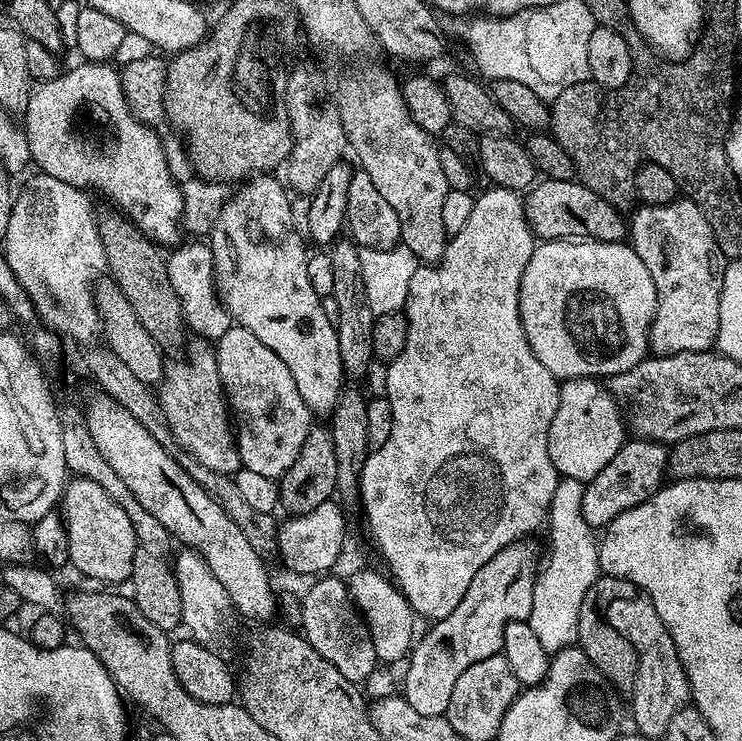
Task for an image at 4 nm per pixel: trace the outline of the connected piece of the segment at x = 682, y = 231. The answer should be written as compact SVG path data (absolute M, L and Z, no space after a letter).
M684 199L671 200L666 206L645 204L630 216L632 249L646 262L646 270L654 278L656 313L648 346L658 356L707 352L715 345L718 334L718 306L726 257L704 209L695 199Z

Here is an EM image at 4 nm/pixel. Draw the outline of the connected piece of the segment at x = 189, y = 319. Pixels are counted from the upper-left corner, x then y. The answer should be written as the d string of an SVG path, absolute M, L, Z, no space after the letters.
M192 242L196 244L181 243L179 246L173 247L167 253L168 273L170 274L170 282L174 285L174 294L178 294L178 302L184 311L184 323L189 329L192 328L201 337L207 338L209 341L215 342L222 338L222 334L226 334L226 330L230 330L234 326L232 316L225 308L224 301L216 287L215 276L215 258L212 257L212 245L208 242Z

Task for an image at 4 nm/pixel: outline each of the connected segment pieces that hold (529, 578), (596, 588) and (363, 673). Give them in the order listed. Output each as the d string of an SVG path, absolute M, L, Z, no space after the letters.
M517 542L503 548L474 574L462 602L446 618L435 621L428 633L415 641L407 657L408 669L402 676L402 695L418 714L444 716L450 706L454 686L474 662L498 656L504 650L504 631L508 624L527 620L534 606L534 586L538 575L536 548L532 542Z
M599 575L587 590L586 596L582 599L582 610L578 618L578 634L576 639L578 646L586 654L588 661L596 667L600 673L609 681L613 688L621 693L631 693L634 686L634 678L638 674L638 654L614 626L610 626L606 619L608 604L618 598L634 598L638 594L638 589L634 582L626 578L617 576Z
M334 574L315 579L302 599L302 634L314 650L326 658L347 681L365 683L379 667L374 640L362 616L351 601L348 585Z

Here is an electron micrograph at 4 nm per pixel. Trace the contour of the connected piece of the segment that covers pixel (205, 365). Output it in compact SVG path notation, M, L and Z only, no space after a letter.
M196 338L190 344L187 345L188 360L167 365L166 375L158 388L159 404L175 443L185 453L210 471L232 476L242 465L234 428L230 423L228 397L224 395L222 378L218 374L216 349L204 338Z

